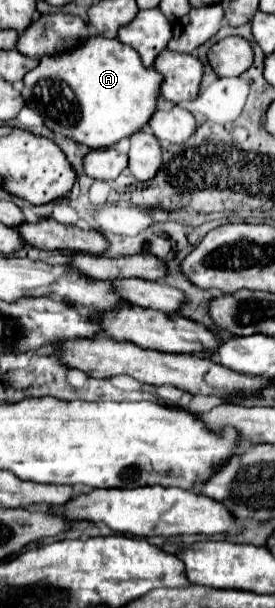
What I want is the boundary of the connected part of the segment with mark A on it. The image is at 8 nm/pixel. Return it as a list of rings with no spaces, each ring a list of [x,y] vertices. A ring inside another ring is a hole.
[[[95,37],[77,51],[45,57],[23,79],[27,107],[45,115],[45,125],[91,149],[107,149],[141,131],[157,111],[163,75],[147,69],[139,53],[119,39]]]

